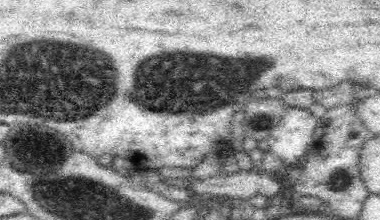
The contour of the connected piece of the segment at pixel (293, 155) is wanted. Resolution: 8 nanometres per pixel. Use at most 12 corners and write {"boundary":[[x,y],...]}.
{"boundary":[[286,106],[266,138],[284,165],[310,153],[318,119]]}

